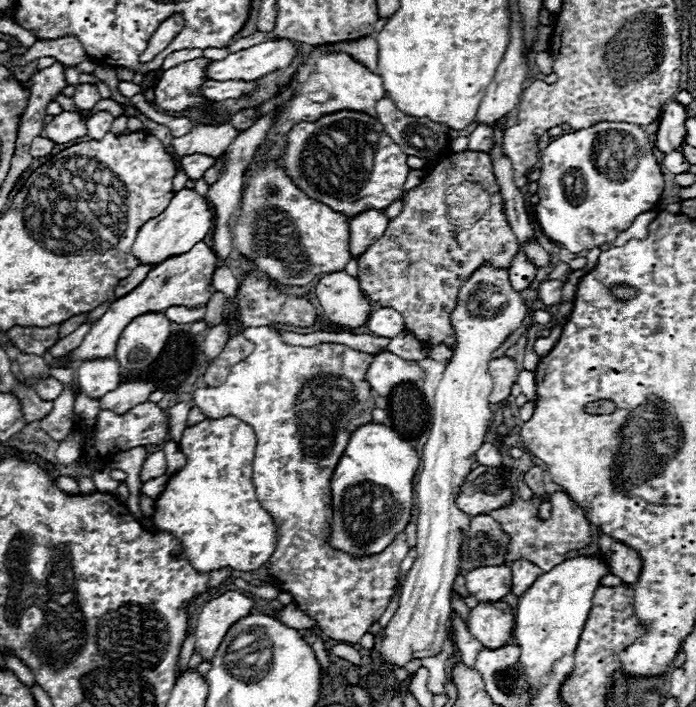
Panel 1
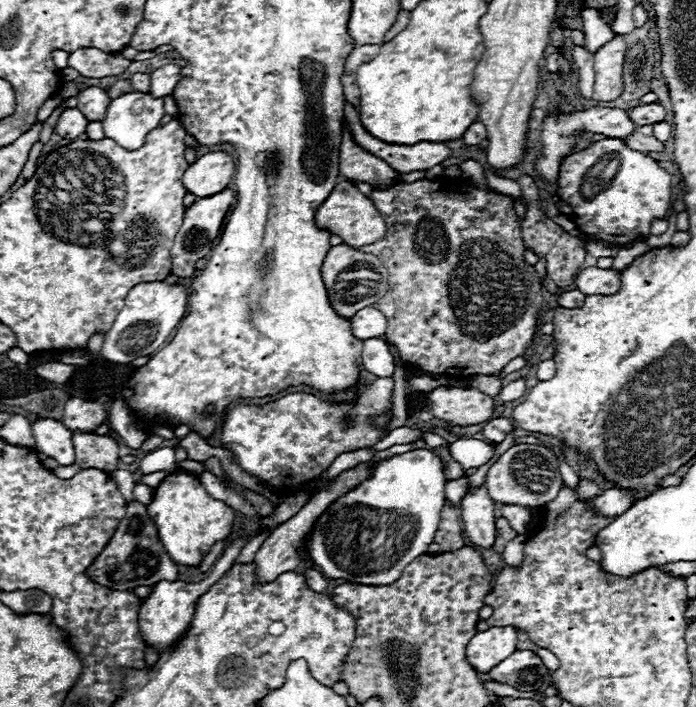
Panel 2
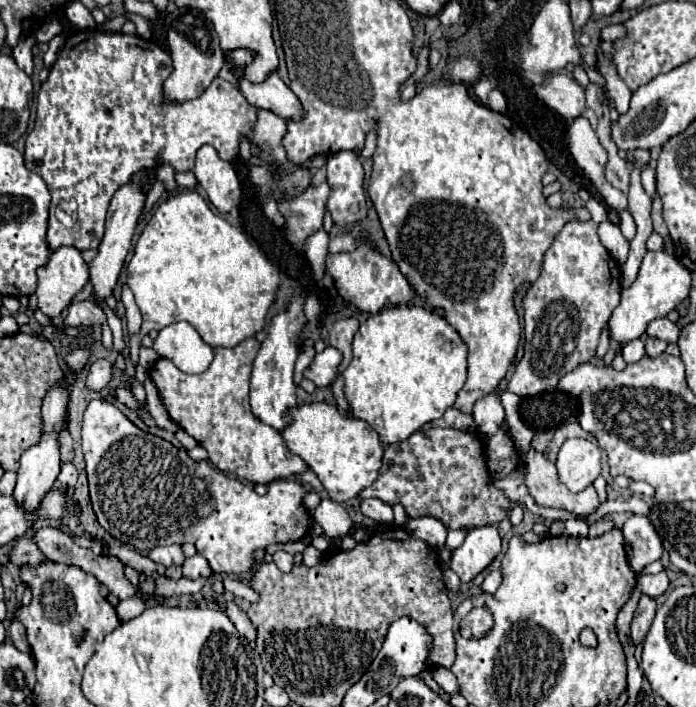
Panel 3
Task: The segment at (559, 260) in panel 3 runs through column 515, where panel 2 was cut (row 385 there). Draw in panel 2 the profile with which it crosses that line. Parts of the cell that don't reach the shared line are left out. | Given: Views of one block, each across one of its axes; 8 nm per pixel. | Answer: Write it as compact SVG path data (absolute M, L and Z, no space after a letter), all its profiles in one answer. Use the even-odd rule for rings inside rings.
M378 378L372 386L366 386L364 394L352 404L334 404L304 392L288 394L266 406L236 404L226 412L220 428L222 448L236 452L246 472L260 476L284 492L296 492L304 482L320 476L338 454L372 446L380 440L382 430L370 428L368 418L374 410L384 410L384 414L390 410L392 386L392 378Z

